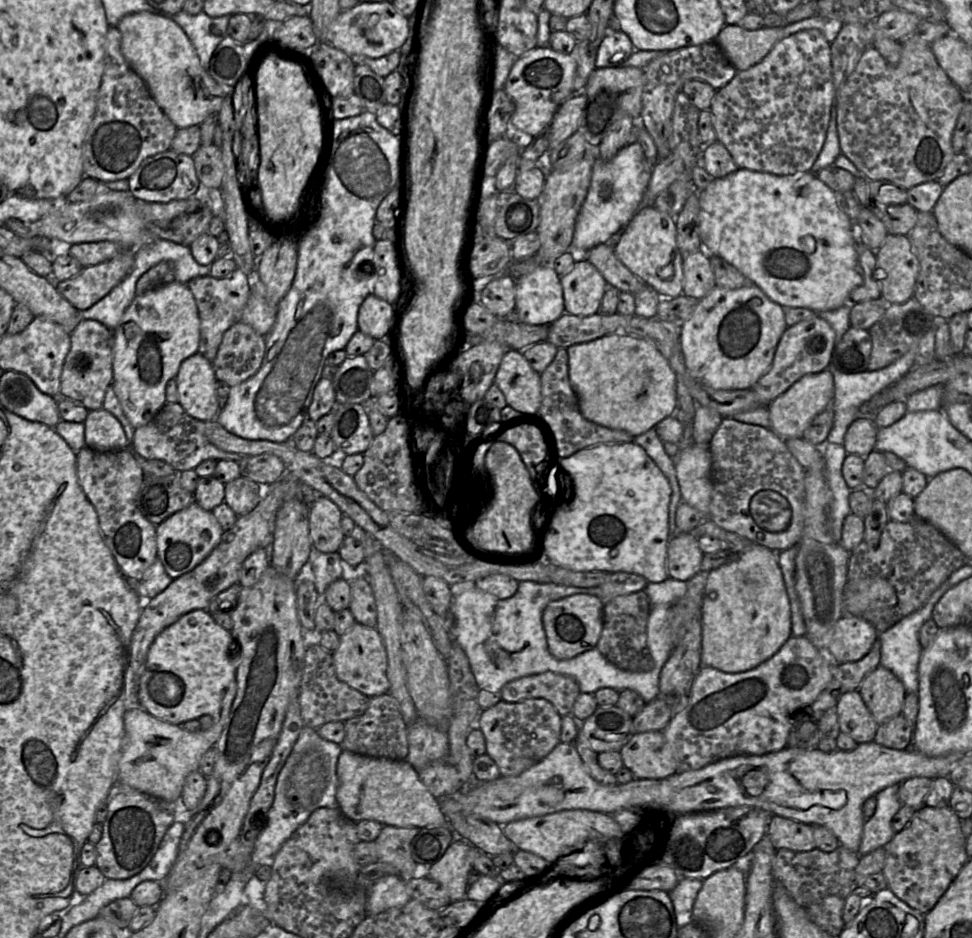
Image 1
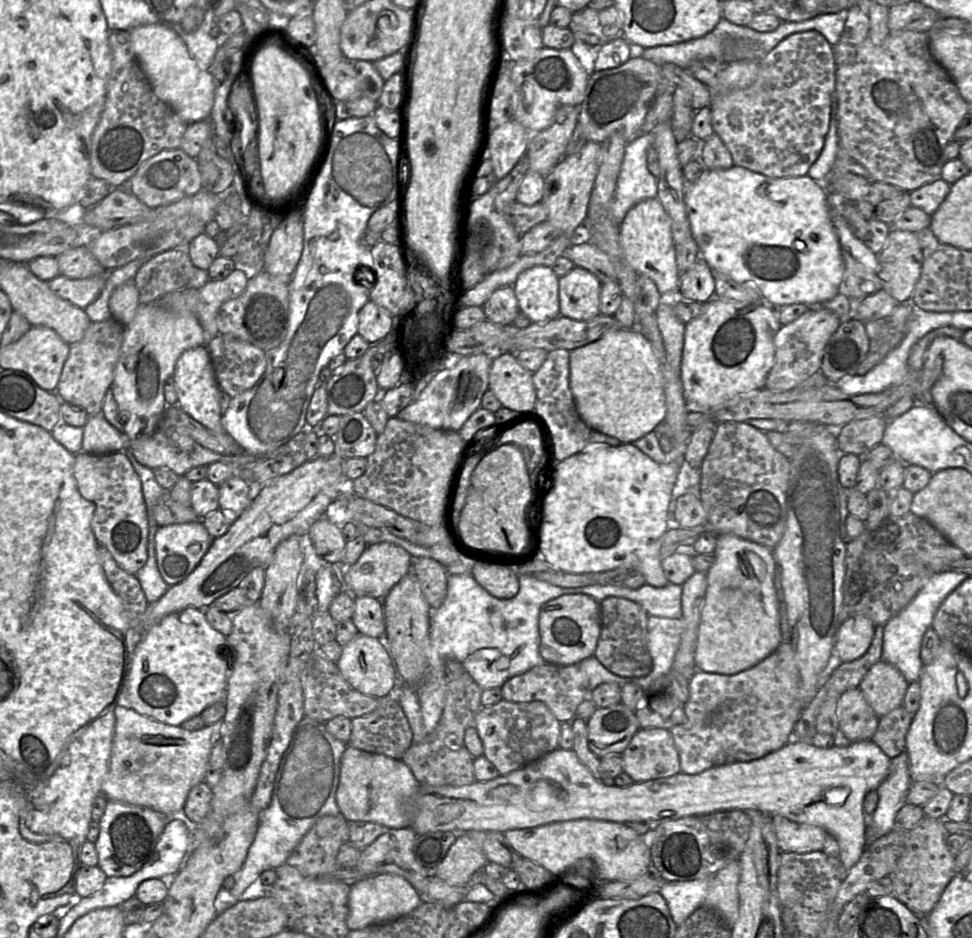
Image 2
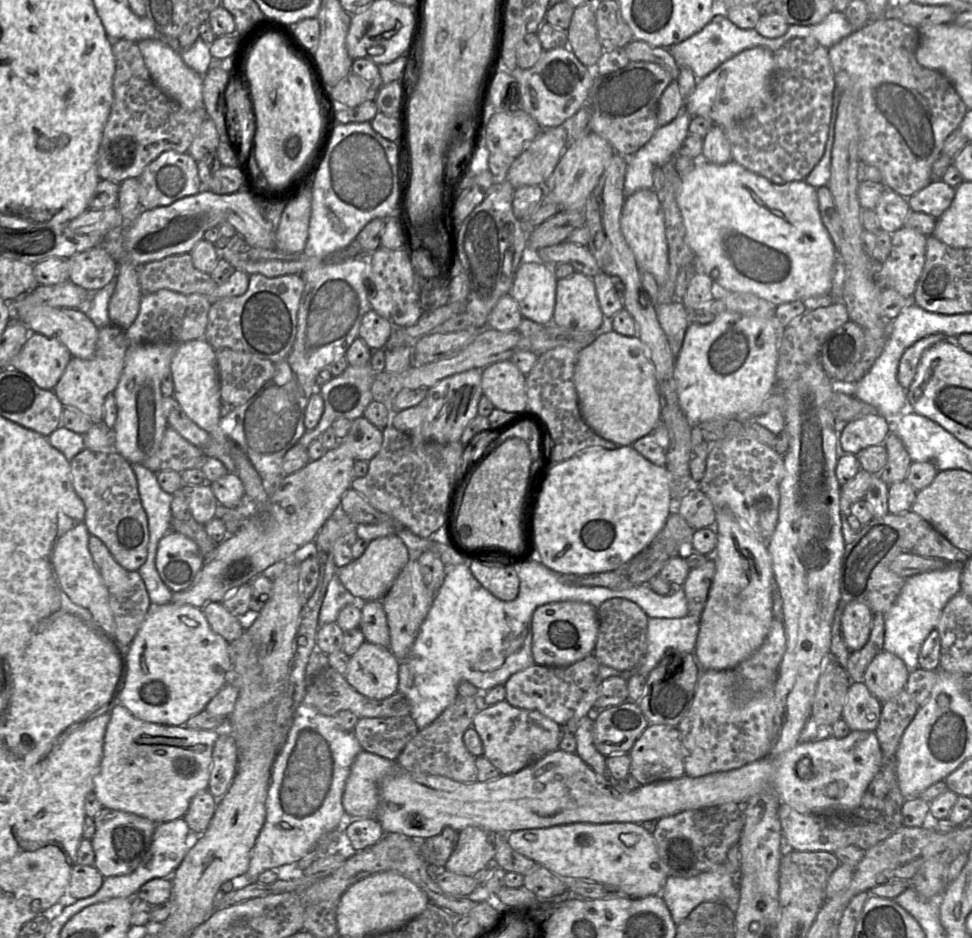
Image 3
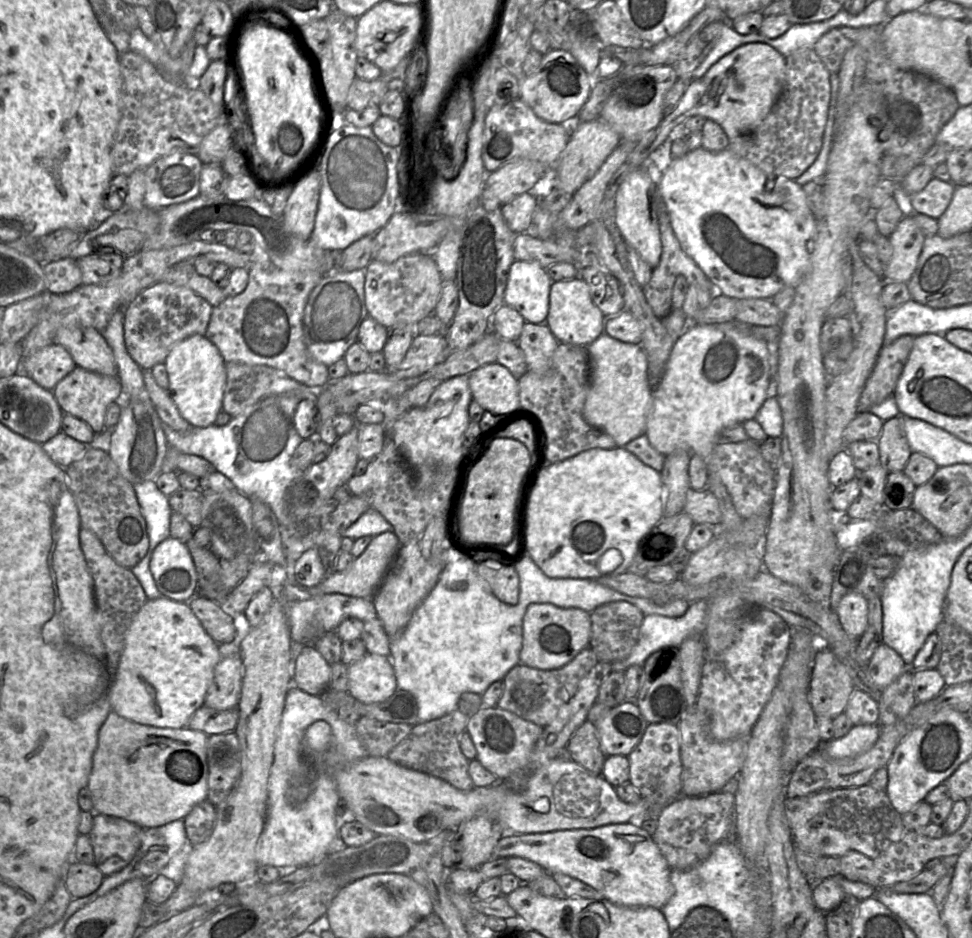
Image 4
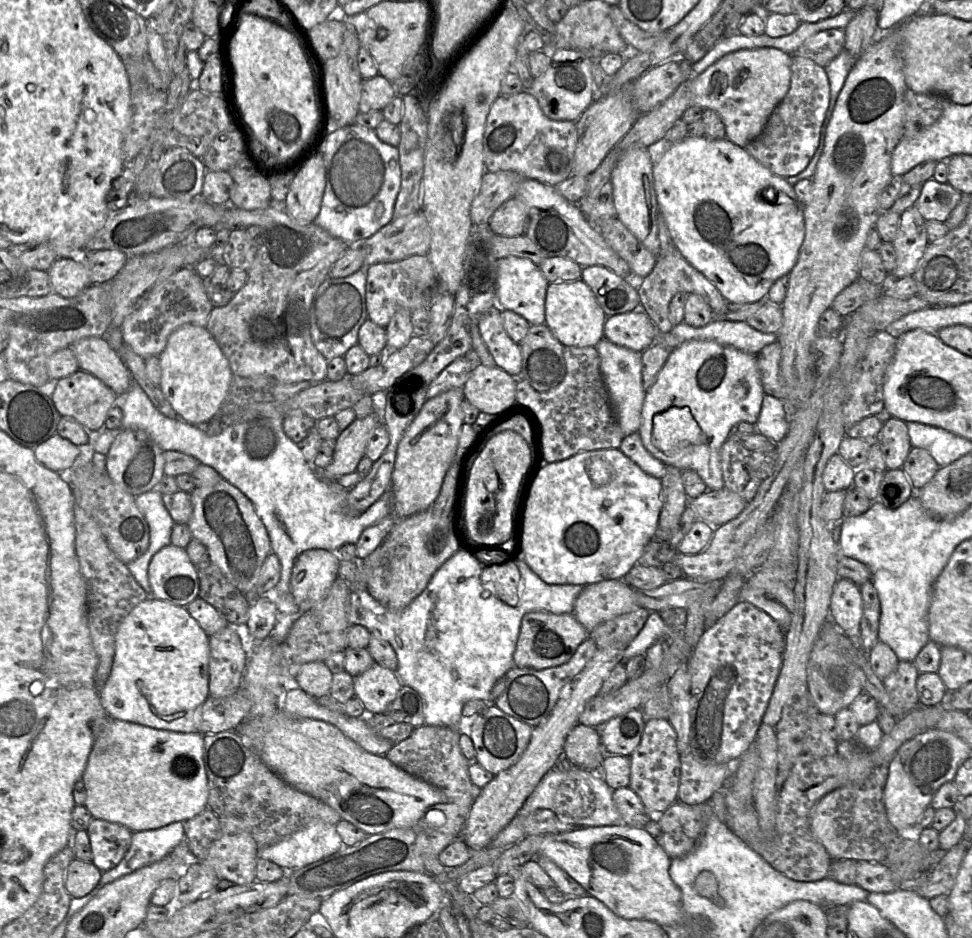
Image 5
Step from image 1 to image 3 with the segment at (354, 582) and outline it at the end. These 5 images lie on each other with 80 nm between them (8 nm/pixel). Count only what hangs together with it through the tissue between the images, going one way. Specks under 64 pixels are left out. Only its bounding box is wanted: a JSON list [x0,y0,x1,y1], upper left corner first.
[360,600,390,647]

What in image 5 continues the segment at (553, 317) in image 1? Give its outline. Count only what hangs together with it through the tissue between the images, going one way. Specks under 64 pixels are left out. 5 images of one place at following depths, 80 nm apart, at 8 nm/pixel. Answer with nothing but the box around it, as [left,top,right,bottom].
[496,257,550,325]

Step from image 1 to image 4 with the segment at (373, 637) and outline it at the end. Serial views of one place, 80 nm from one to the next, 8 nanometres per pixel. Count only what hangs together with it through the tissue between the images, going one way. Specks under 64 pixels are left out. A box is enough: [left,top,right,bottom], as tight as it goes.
[349,653,398,704]

